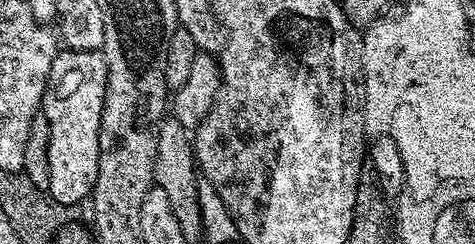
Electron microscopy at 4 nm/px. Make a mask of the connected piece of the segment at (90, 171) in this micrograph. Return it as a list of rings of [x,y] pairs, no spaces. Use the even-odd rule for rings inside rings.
[[[68,48],[56,52],[41,106],[41,116],[49,123],[49,187],[46,192],[57,202],[68,207],[75,207],[78,201],[86,202],[97,183],[99,128],[106,86],[107,68],[102,52],[77,51]]]

